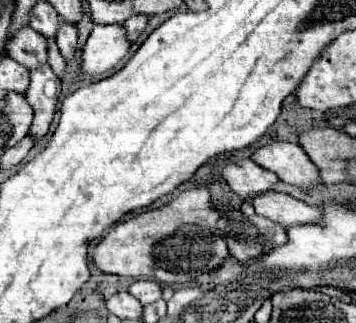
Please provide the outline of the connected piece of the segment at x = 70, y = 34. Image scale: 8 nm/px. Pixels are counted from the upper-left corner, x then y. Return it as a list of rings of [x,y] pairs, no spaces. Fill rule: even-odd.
[[[61,19],[55,41],[57,41],[57,47],[59,47],[61,55],[65,59],[71,59],[71,55],[75,53],[75,47],[77,47],[77,27],[75,27],[75,23],[69,23],[69,21]]]

